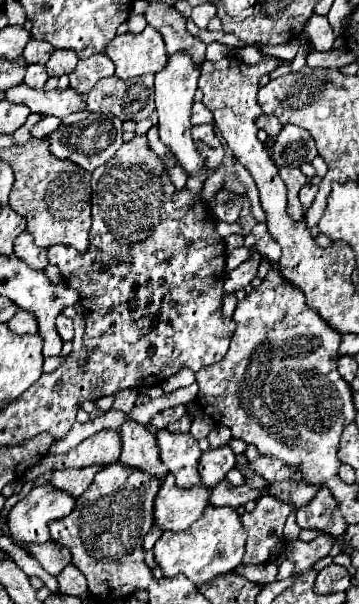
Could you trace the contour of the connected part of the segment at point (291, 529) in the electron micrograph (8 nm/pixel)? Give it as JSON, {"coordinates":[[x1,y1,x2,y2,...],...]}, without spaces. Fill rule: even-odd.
{"coordinates":[[292,511,292,515,288,516,284,525,284,539,286,541,294,541,298,539,300,531,301,529,296,523,296,515,294,515,294,511]]}

